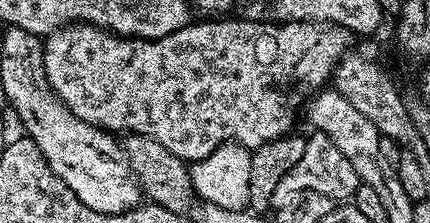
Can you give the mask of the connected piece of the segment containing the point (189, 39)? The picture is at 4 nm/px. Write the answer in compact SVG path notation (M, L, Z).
M217 17L212 21L205 21L209 23L191 21L186 27L181 27L175 33L158 39L122 37L106 31L103 27L94 27L87 23L66 25L44 40L47 81L51 85L51 89L65 102L67 109L71 109L71 113L75 113L75 117L110 133L121 131L120 133L131 135L149 135L155 141L159 141L159 145L163 145L163 149L171 149L171 153L175 153L175 157L186 161L206 159L212 151L219 149L225 143L237 143L241 147L250 149L259 148L267 141L275 141L281 135L290 134L292 127L289 126L293 123L293 115L289 112L288 105L285 104L285 95L281 92L281 87L287 86L288 83L302 83L305 87L313 87L312 89L324 88L330 82L337 63L350 50L351 35L343 27L319 23L256 23L247 21L243 17L229 18L233 17Z

